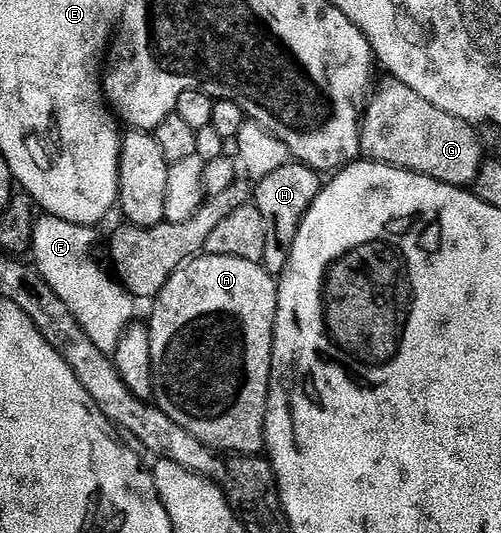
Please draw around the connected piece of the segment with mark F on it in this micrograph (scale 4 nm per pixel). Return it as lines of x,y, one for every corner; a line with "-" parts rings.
50,215
40,216
33,231
31,256
33,255
35,259
33,263
37,273
42,275
44,280
51,285
52,291
56,293
56,296
71,309
72,315
77,319
77,323
91,337
92,341
99,346
99,349
109,355
117,347
119,337
122,336
122,333
134,318
133,306
135,306
135,301
129,292
116,280
111,277
110,280
97,267
89,267
85,255
95,241
95,235
92,231
94,230
87,225
71,223
65,219
55,218

